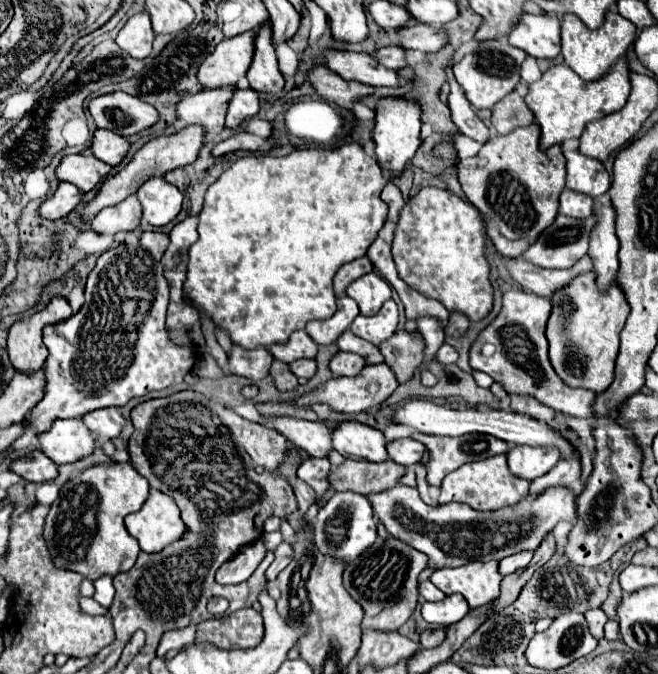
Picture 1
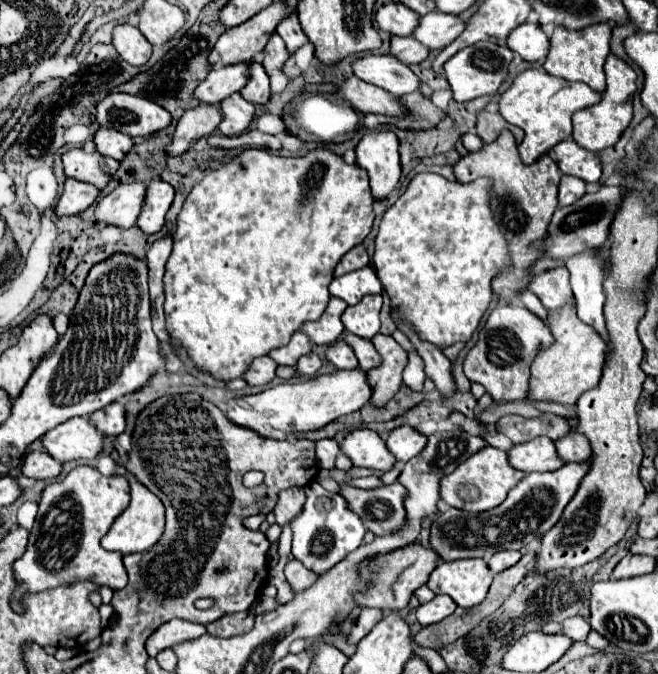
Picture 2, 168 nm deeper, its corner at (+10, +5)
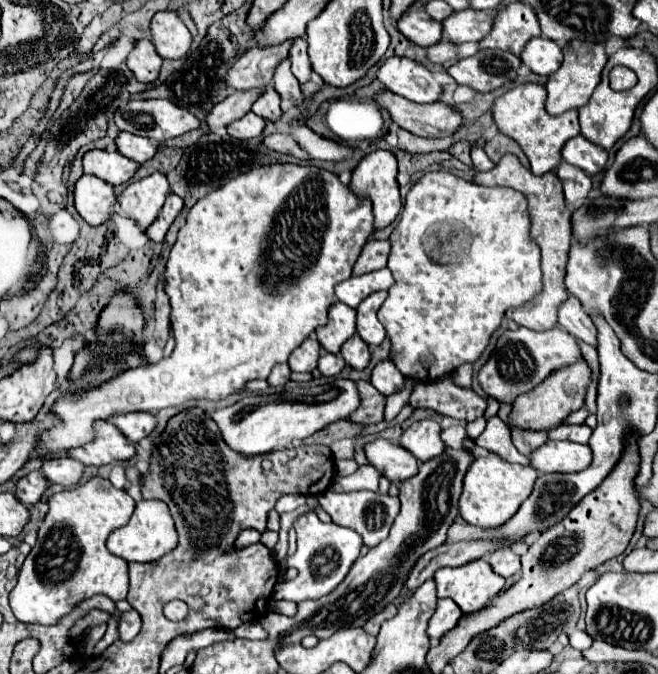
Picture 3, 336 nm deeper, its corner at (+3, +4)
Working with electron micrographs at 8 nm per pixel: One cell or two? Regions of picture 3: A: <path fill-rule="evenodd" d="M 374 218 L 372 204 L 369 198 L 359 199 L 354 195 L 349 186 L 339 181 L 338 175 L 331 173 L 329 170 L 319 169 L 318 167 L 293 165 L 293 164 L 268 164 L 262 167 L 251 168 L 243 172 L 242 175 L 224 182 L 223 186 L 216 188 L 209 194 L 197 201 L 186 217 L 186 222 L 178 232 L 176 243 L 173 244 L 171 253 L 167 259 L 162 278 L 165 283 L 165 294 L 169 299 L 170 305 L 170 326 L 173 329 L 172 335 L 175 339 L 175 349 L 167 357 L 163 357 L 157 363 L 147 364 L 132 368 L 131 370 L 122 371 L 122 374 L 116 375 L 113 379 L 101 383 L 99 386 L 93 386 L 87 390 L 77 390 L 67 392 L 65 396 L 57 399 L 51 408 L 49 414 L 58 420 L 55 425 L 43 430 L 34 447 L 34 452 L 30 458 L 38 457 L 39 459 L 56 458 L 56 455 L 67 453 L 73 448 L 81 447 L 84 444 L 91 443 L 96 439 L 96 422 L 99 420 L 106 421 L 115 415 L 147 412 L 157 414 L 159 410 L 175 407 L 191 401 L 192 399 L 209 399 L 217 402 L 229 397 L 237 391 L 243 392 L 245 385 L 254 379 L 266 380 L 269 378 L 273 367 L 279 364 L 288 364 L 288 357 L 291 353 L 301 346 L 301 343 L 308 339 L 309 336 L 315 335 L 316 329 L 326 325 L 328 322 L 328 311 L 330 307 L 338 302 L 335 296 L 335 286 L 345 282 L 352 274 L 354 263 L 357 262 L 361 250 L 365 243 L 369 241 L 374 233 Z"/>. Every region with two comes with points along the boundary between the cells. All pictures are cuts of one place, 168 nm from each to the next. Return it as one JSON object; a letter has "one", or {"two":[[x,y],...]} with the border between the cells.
{"A":"one"}

